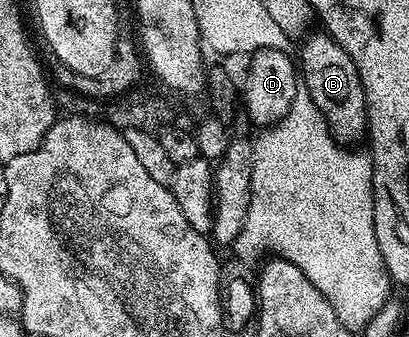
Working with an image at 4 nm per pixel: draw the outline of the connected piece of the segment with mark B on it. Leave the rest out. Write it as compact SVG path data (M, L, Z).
M324 32L312 34L300 43L299 74L303 79L304 89L308 90L319 112L323 112L333 137L342 144L357 144L353 142L360 138L362 141L367 134L367 107L359 72L351 56L347 56L347 52L343 52L343 48L339 48L333 38Z

